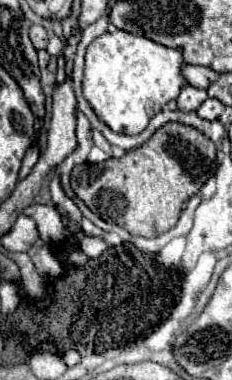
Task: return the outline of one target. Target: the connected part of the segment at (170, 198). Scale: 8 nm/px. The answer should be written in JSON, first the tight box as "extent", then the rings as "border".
{"extent":[70,122,216,238],"border":[[[168,122],[146,144],[128,150],[122,158],[108,158],[98,166],[74,166],[70,186],[102,220],[114,222],[130,234],[152,238],[178,222],[184,202],[214,174],[214,156],[216,148],[204,132],[194,126],[182,126],[180,122]]]}

